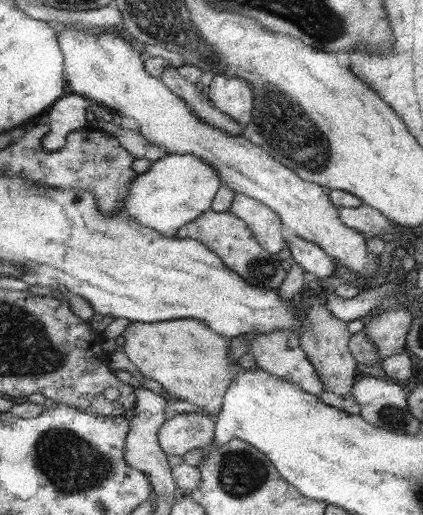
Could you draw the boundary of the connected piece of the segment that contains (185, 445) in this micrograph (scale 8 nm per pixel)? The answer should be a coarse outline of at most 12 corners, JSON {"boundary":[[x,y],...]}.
{"boundary":[[183,413],[158,430],[166,455],[214,440],[214,418]]}

